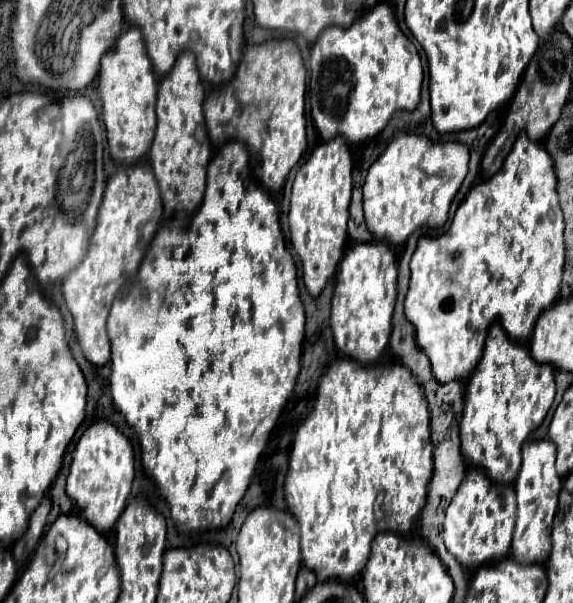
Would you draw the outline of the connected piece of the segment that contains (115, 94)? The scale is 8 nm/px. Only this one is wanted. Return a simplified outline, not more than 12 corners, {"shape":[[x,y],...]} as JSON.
{"shape":[[126,28],[102,56],[98,92],[110,156],[150,150],[158,80]]}

